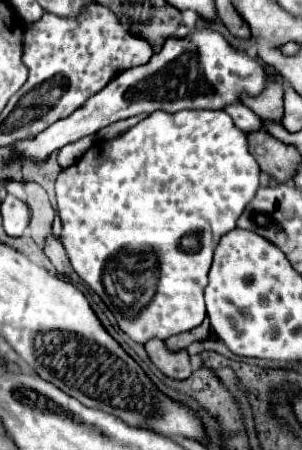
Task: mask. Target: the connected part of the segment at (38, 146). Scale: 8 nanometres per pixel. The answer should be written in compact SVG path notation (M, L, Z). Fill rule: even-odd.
M201 27L183 39L167 37L161 51L153 53L149 63L123 71L73 115L59 119L35 139L21 141L17 149L23 157L43 161L63 145L75 143L87 135L95 135L103 127L133 115L149 115L157 109L169 113L181 109L223 109L233 103L243 103L241 95L261 95L273 77L279 77L279 73L261 63L257 55L251 57L245 51L231 47L219 31Z

